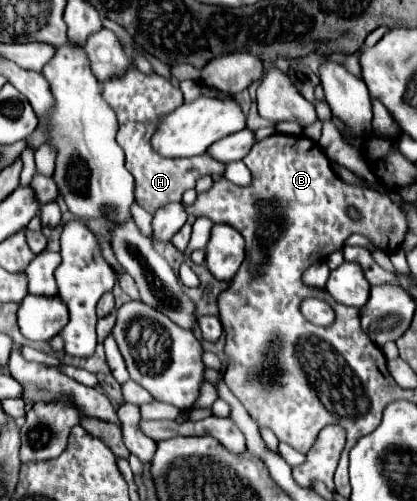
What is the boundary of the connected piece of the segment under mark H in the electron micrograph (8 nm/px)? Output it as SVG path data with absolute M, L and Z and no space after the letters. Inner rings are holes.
M130 65L122 75L104 81L102 95L118 117L116 139L126 155L126 169L134 177L136 199L140 199L142 209L156 213L156 209L160 209L166 203L182 201L182 193L186 189L194 189L194 183L198 177L212 175L212 173L218 173L218 175L224 173L226 165L220 163L218 159L210 157L208 153L198 155L194 159L168 159L162 155L156 155L156 151L152 149L150 139L152 139L154 131L158 129L160 117L172 113L176 107L180 107L184 103L182 91L178 87L174 87L168 79L164 79L156 73L150 73L150 75L140 73L136 67Z

